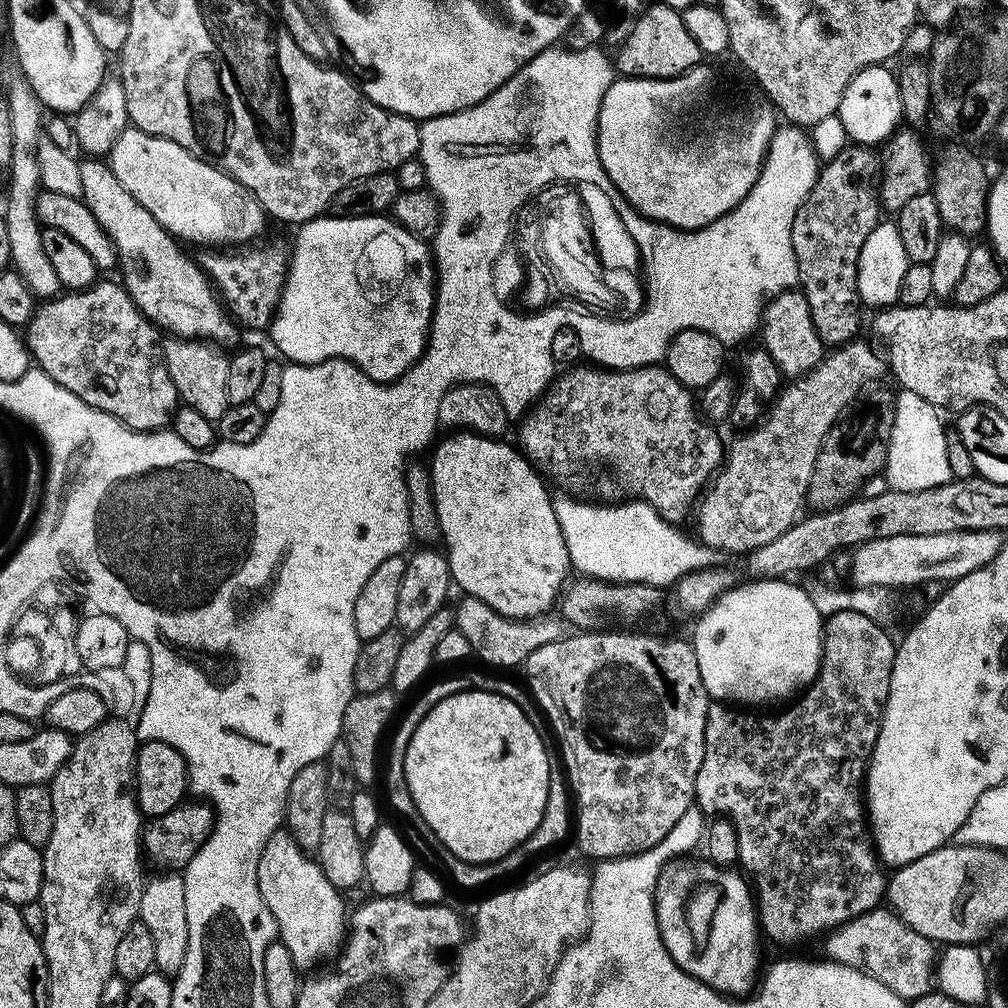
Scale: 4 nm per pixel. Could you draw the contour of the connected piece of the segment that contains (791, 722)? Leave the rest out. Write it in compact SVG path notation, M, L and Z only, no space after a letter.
M842 610L823 621L823 652L821 654L820 672L816 679L804 688L802 695L795 702L789 703L789 708L776 712L773 716L755 716L755 711L741 710L724 702L712 702L708 705L706 714L706 742L702 766L698 766L696 779L695 807L699 808L708 818L726 818L734 826L738 838L738 861L743 875L750 881L754 889L756 914L760 931L769 936L776 944L796 944L799 940L808 940L811 936L817 938L833 932L874 909L881 907L886 900L886 868L876 855L874 841L866 820L866 796L862 789L866 784L866 765L872 757L876 739L880 733L880 720L884 716L884 704L890 694L890 678L894 670L894 658L897 645L892 644L888 632L875 619L854 610Z

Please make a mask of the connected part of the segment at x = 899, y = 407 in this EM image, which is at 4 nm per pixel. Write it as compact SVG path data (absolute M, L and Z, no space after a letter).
M901 389L896 395L894 426L888 438L884 475L887 489L902 492L922 491L952 480L947 461L945 425L935 404L926 402L921 395Z

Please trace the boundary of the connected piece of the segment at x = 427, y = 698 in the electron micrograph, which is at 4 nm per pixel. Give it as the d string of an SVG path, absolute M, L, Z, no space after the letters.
M472 672L469 676L448 676L445 680L436 680L412 705L408 708L408 713L404 717L399 717L398 723L395 725L396 732L401 736L401 741L408 741L414 734L414 730L418 730L418 726L422 722L422 718L426 718L426 714L430 714L430 710L434 710L434 706L438 706L438 702L442 702L446 698L456 696L460 692L475 690L477 692L493 692L502 698L510 698L510 702L514 702L514 706L518 706L518 710L522 710L522 714L526 714L526 718L530 718L530 722L534 726L534 730L538 730L538 734L542 738L542 742L546 746L546 754L550 762L550 786L548 787L548 797L546 798L546 810L542 814L542 822L538 822L538 826L534 830L534 834L530 834L530 838L526 838L526 842L519 844L514 850L510 850L510 854L506 854L501 860L495 860L492 864L467 864L462 858L458 858L442 843L437 843L435 867L449 881L452 880L460 888L484 888L487 884L492 884L495 880L500 880L503 876L512 876L527 860L535 858L539 852L544 852L547 848L552 848L555 844L560 844L564 839L569 839L570 829L574 824L574 816L570 811L570 785L566 779L564 771L564 758L560 754L560 744L556 740L556 733L552 731L552 725L549 724L547 716L540 711L539 704L532 699L531 695L523 687L520 688L512 680L503 680L500 676L487 676L484 672Z

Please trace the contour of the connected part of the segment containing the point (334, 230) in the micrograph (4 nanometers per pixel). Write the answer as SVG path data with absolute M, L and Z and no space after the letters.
M325 214L308 220L299 225L296 236L296 245L291 245L288 271L284 273L284 282L276 307L272 314L270 333L272 344L285 357L285 361L293 364L321 364L327 360L349 360L358 366L372 380L379 384L389 384L397 380L406 370L410 370L420 361L424 347L428 345L428 329L432 327L432 305L436 303L436 277L434 275L434 261L427 243L424 244L415 232L407 232L404 227L396 223L387 215L379 216L337 216Z

